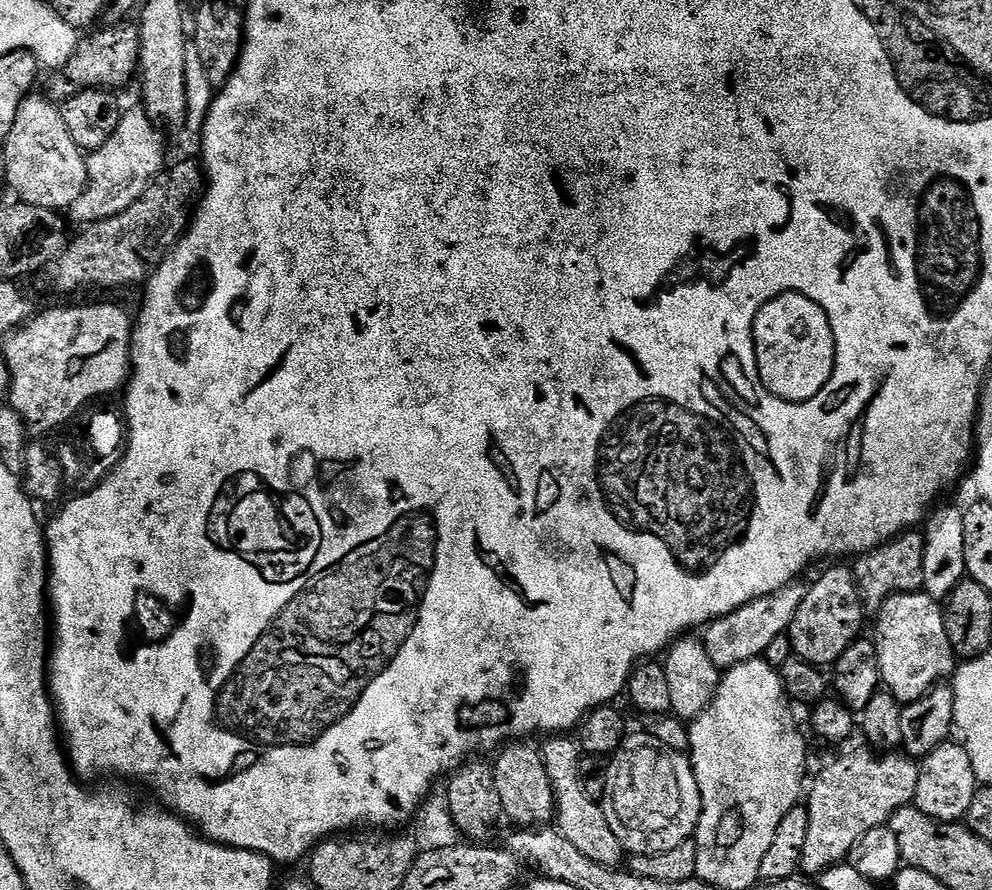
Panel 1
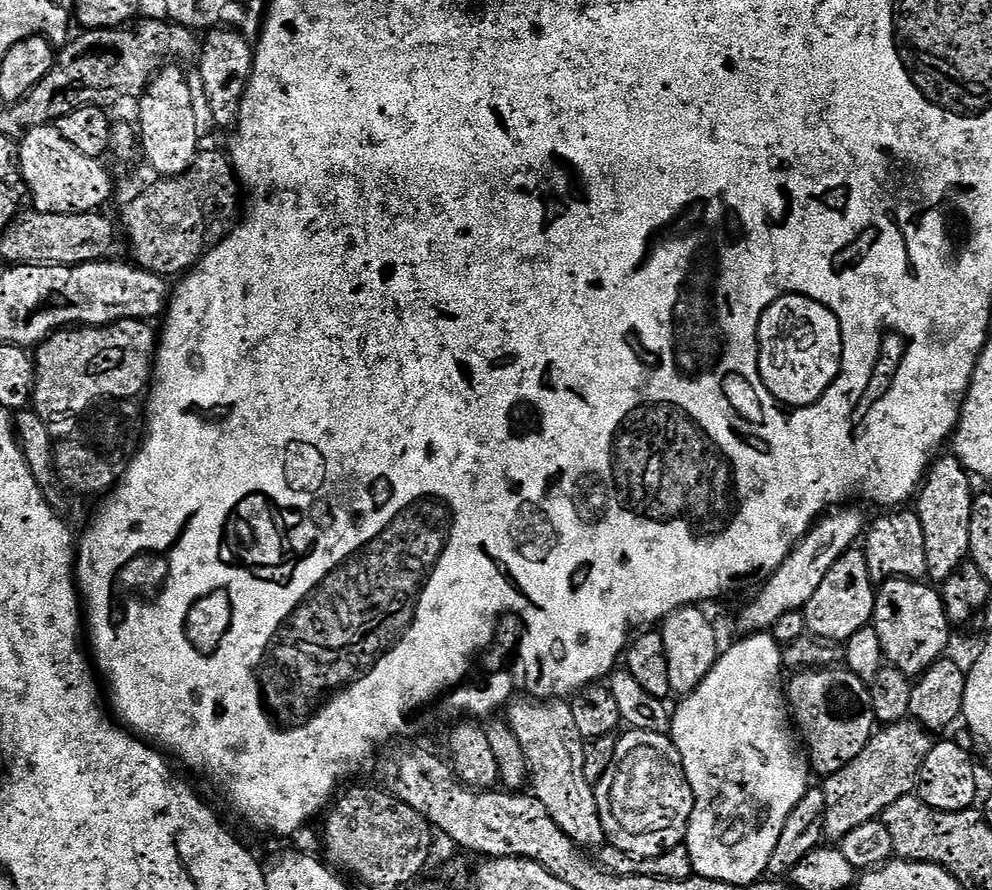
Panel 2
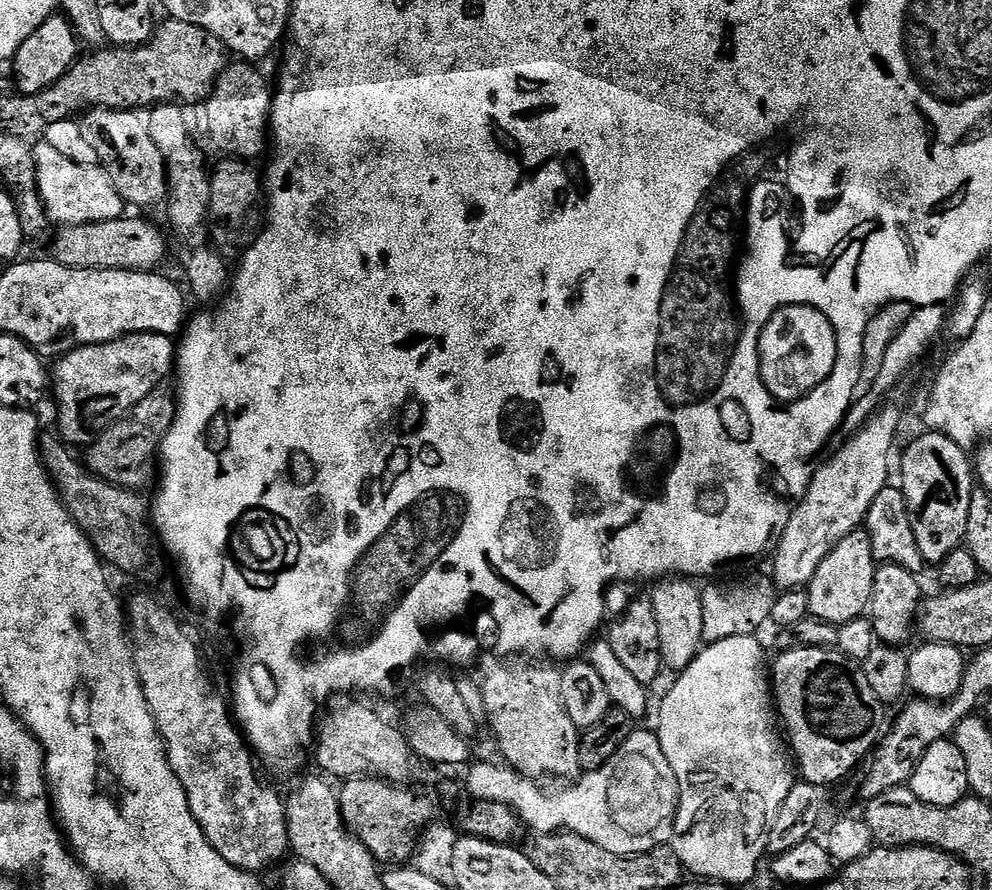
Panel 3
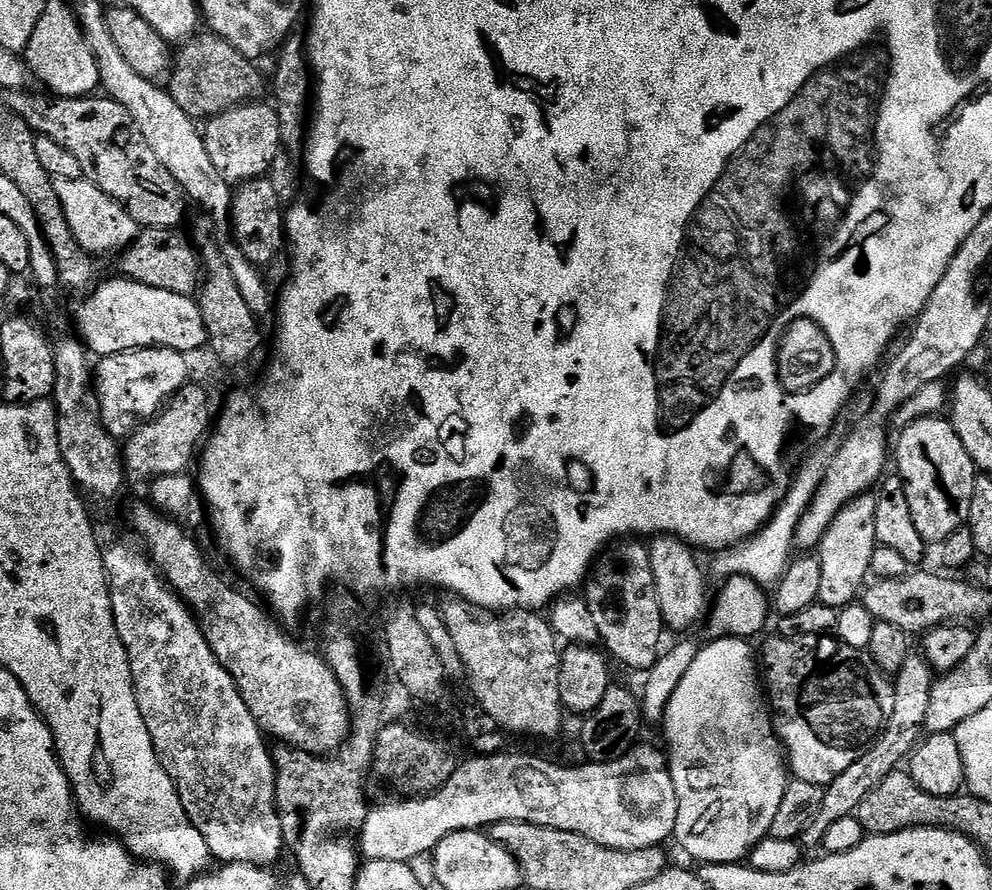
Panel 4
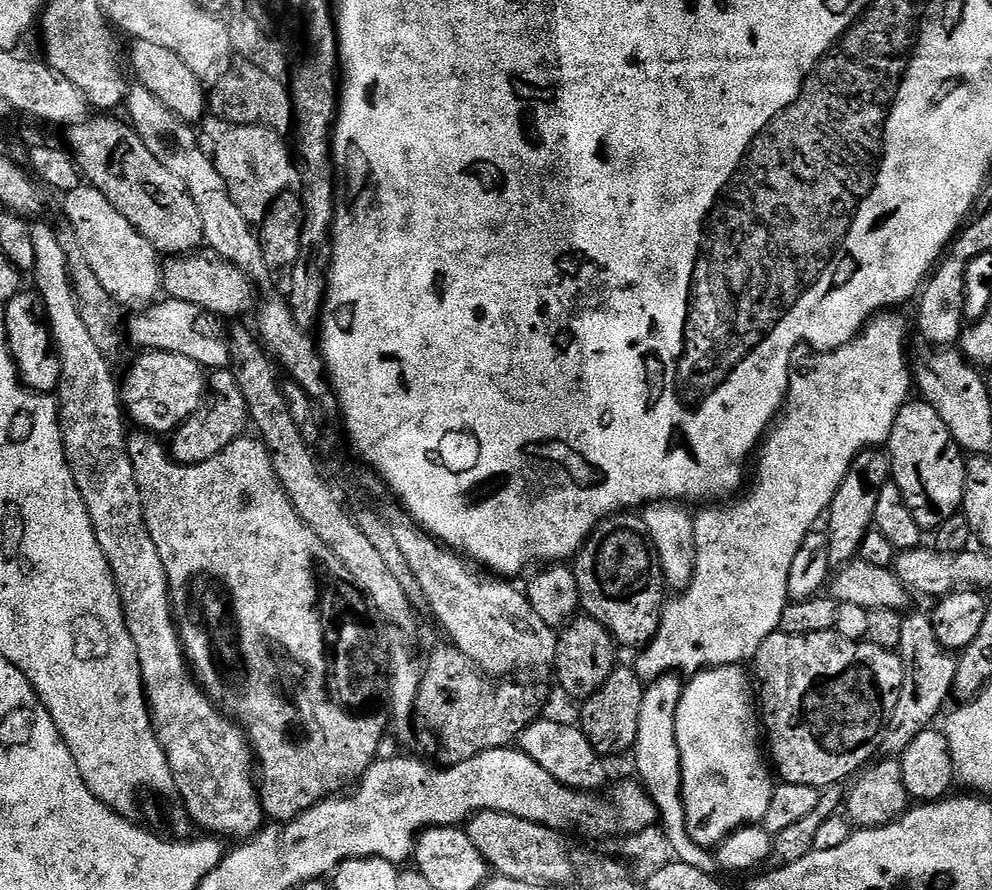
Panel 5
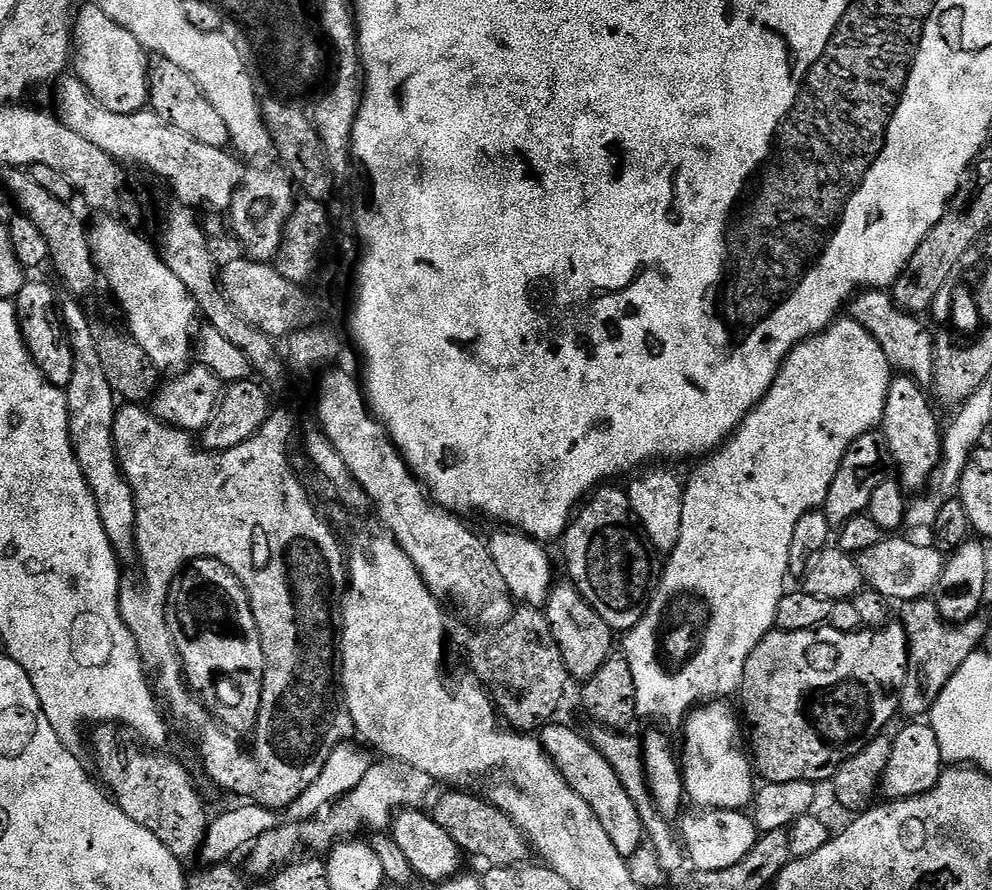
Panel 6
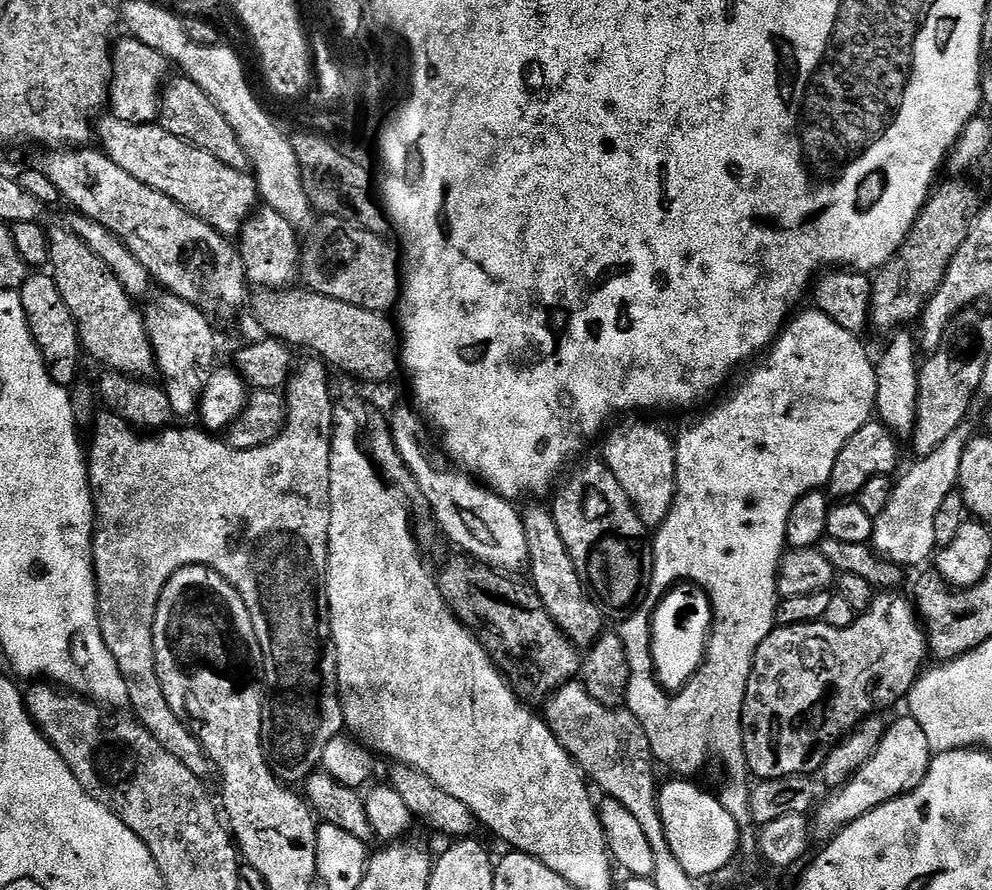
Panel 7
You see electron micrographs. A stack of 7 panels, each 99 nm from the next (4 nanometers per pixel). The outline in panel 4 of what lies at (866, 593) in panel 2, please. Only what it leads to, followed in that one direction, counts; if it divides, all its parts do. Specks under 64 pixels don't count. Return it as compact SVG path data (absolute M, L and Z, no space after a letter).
M865 494L854 498L840 513L830 530L822 538L818 555L822 566L822 583L818 594L819 603L835 610L845 608L847 604L857 603L870 580L870 558L877 548L874 534L875 495Z

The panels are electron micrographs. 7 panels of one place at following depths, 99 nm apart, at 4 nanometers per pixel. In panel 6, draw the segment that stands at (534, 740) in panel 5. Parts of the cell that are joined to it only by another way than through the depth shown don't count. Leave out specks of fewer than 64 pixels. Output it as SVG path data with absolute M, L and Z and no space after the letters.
M560 723L544 725L539 731L538 739L544 752L554 762L570 788L593 810L602 825L602 830L606 831L610 842L614 843L614 848L624 857L632 857L643 845L646 835L638 810L635 809L634 802L630 801L630 794L626 793L626 788L619 781L613 766L593 746L591 739Z

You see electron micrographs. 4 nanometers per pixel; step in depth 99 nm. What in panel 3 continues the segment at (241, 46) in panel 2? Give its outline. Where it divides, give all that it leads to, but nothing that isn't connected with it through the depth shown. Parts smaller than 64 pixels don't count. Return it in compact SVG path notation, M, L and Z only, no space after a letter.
M232 62L216 79L212 95L206 101L208 107L208 132L218 147L232 158L255 161L270 144L270 117L272 114L273 89L259 72L259 67L248 62Z

